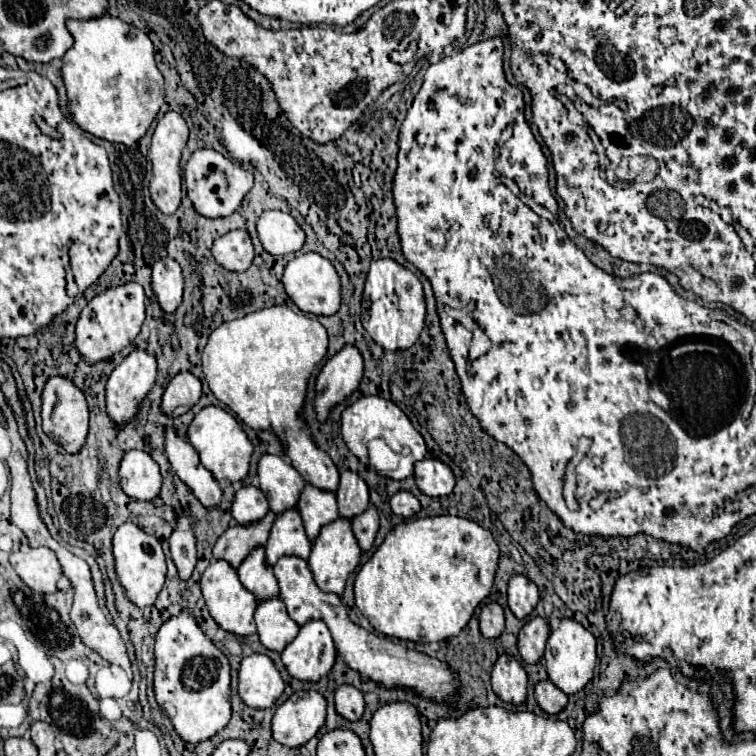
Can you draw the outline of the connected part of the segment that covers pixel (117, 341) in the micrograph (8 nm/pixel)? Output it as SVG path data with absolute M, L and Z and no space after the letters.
M127 282L93 296L93 300L81 310L75 330L75 346L85 362L95 364L99 360L111 358L115 352L129 346L129 342L139 334L145 320L145 292L139 282Z

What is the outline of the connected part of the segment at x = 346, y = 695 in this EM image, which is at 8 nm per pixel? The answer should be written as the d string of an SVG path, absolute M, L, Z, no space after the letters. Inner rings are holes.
M341 684L335 692L335 708L347 720L359 720L365 710L363 692L351 684Z

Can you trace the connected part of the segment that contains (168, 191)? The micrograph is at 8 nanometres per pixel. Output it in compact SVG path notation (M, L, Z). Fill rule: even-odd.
M167 112L153 132L153 142L149 148L149 160L153 162L153 178L149 182L149 192L153 204L163 214L175 214L175 210L181 204L181 152L187 144L189 128L179 112Z

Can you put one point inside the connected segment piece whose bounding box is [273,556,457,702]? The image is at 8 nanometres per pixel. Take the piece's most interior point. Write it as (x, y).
(379, 659)

